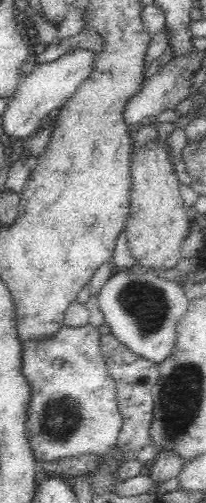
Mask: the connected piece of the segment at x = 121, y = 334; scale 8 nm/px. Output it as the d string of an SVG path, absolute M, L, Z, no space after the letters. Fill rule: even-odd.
M136 269L109 277L96 298L104 314L104 324L111 328L112 335L131 352L159 364L173 352L177 321L188 309L185 293L178 281Z

